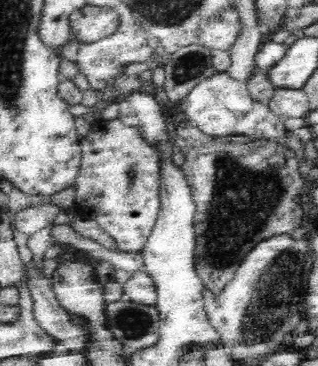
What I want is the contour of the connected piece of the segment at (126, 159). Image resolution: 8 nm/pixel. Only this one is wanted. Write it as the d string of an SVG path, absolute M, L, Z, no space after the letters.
M117 117L115 120L97 119L91 130L80 138L81 164L75 185L75 200L73 202L77 214L95 221L97 226L109 236L115 250L121 252L139 252L145 246L155 226L161 201L159 200L158 152L142 139L137 129L125 125Z

